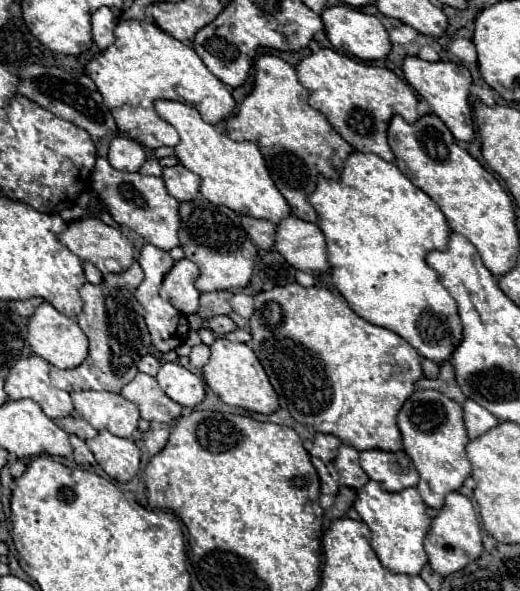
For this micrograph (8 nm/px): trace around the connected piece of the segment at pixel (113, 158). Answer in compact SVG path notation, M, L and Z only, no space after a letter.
M115 136L109 144L109 164L117 170L129 170L137 172L141 164L145 162L145 150L139 142L127 138L127 136Z

